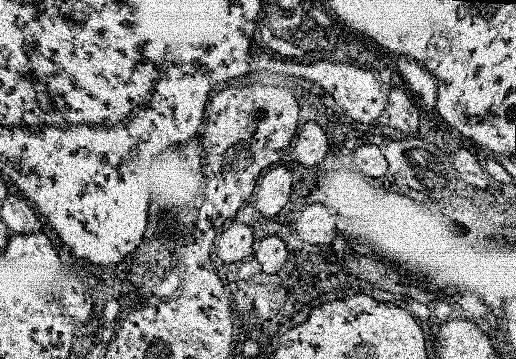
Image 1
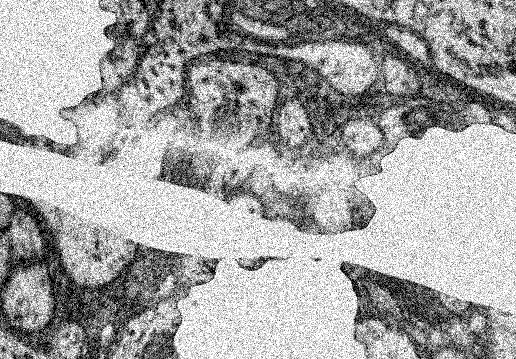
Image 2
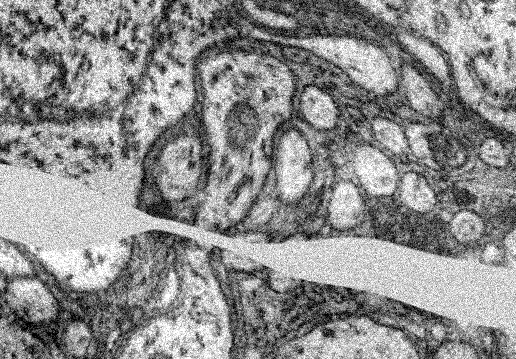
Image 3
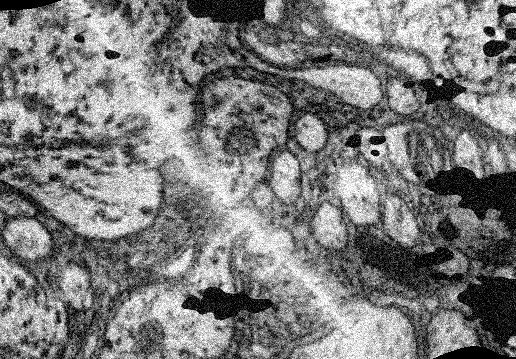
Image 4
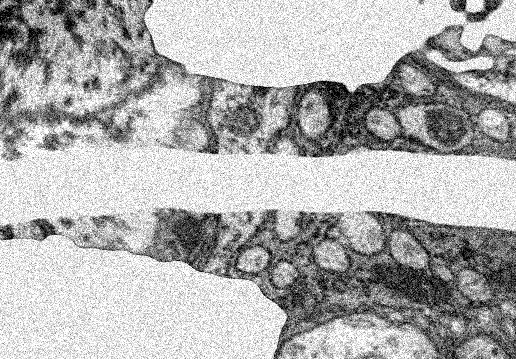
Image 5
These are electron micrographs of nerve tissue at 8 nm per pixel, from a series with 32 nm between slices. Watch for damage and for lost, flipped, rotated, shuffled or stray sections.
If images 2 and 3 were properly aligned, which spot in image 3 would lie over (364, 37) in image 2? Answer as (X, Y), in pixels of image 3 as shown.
(375, 39)

